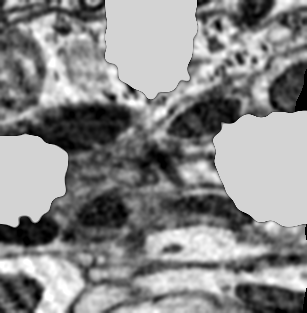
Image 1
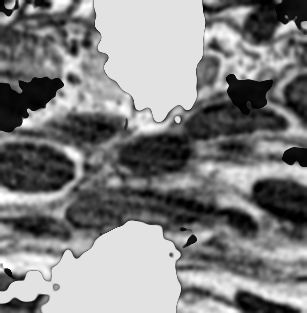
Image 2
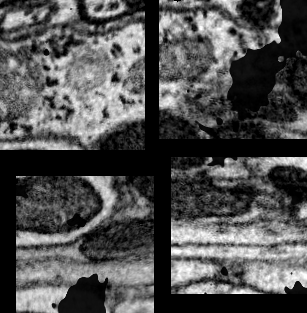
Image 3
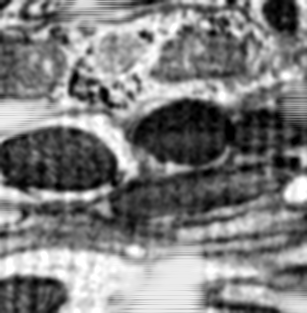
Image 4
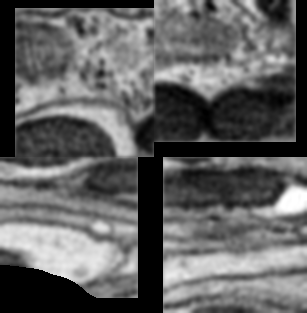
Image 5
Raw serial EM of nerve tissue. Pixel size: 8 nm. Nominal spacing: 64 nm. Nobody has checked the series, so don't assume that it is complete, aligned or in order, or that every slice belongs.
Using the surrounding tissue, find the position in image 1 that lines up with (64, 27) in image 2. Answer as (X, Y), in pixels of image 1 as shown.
(43, 18)

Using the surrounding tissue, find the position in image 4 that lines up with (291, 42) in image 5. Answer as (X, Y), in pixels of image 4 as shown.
(305, 57)

